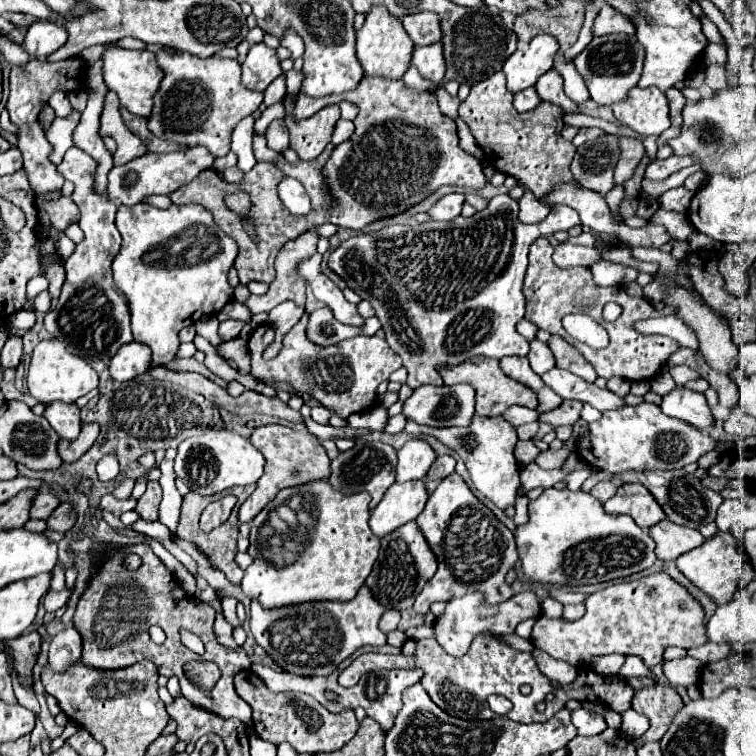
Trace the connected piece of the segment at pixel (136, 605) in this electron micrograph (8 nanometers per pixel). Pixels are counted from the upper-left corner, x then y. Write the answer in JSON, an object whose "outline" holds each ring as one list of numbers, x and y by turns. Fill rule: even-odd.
{"outline":[[127,545,123,549,113,549,109,553,107,563,101,567,101,571,89,581,87,591,77,603,75,611,75,627,83,637,83,661,97,669,121,669,129,667,141,659,151,659,159,673,165,677,175,675,181,683,181,693,191,701,191,705,199,705,201,709,211,709,211,713,219,713,219,717,235,717,243,721,249,729,253,727,251,721,251,707,235,693,233,689,233,677,239,673,239,669,249,669,251,659,245,653,243,647,227,649,223,647,215,633,213,633,213,621,215,621,215,609,207,601,199,601,195,597,189,597,173,579,171,571,165,567,165,563,151,551,149,545],[127,551,133,551,141,557,141,565,135,571,125,569,125,555],[159,625,167,639,163,645,155,645,149,637,149,627],[179,629,187,629,195,635,199,635,205,643,205,653,201,659,211,659,221,667,221,679,215,685,215,691,211,697,205,697,199,689,195,689,189,679,183,673,183,665,189,659,197,659,193,651,189,651,181,639]]}

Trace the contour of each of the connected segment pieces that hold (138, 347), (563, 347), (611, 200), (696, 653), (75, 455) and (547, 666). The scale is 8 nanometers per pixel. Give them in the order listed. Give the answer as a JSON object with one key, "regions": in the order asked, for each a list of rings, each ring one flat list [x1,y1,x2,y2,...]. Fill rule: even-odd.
{"regions":[[[131,341,127,345,121,345,119,351,111,357,109,373,115,381,129,381,131,377,137,377,141,373,147,373,151,365,151,349,147,345]],[[553,335,547,341,547,347,553,351,555,363,559,369,567,369,567,371,583,377,587,383,593,383,597,379,593,365,573,345,569,345,565,339]],[[615,184,612,190,605,196,605,200,611,210,611,214,616,221,622,220,619,214,619,205,624,197,625,188,622,185]],[[705,643,703,647,693,647,691,651,689,651,689,655,691,657,695,657,697,661,701,661,703,665,707,665,707,663,711,663,711,661,719,661,719,659,725,659,729,653,733,653,733,649,731,649,731,645,717,645,717,643]],[[89,423,89,425,83,425,81,429,81,435,75,439,75,441,59,441,59,455,63,461,67,463,73,463,77,461,79,457,83,457,91,445,95,443,97,435,99,435,99,423]],[[539,649,533,651,533,657,535,657,539,669,541,669,551,681,557,681,557,683,565,685,573,682,577,675,575,666,562,660,551,659,549,655,545,655,545,653,539,651]]]}

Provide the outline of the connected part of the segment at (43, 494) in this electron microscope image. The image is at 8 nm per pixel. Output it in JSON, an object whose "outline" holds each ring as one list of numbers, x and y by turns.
{"outline":[[39,491,37,497,33,499,33,507,31,507,31,519,47,519,59,505,59,497,47,491]]}

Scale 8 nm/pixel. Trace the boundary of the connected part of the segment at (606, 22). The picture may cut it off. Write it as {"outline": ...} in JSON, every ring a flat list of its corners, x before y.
{"outline":[[607,3,603,7,599,7,599,13,595,17,595,23,593,23,593,35,611,35,611,33,627,33,627,35,633,35,635,33,635,27,633,23,623,17,621,13,617,13,613,7,609,7]]}

